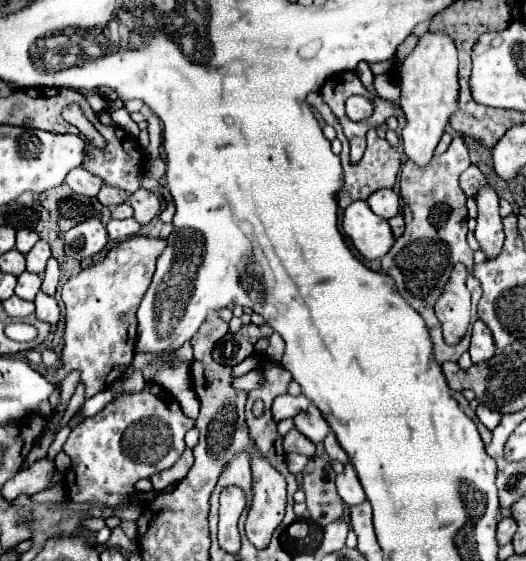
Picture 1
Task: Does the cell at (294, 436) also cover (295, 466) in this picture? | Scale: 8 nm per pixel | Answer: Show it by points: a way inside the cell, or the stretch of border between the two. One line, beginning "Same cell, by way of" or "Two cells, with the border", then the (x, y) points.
Two cells, with the border (286, 453), (298, 453), (299, 455), (304, 455), (309, 458)

